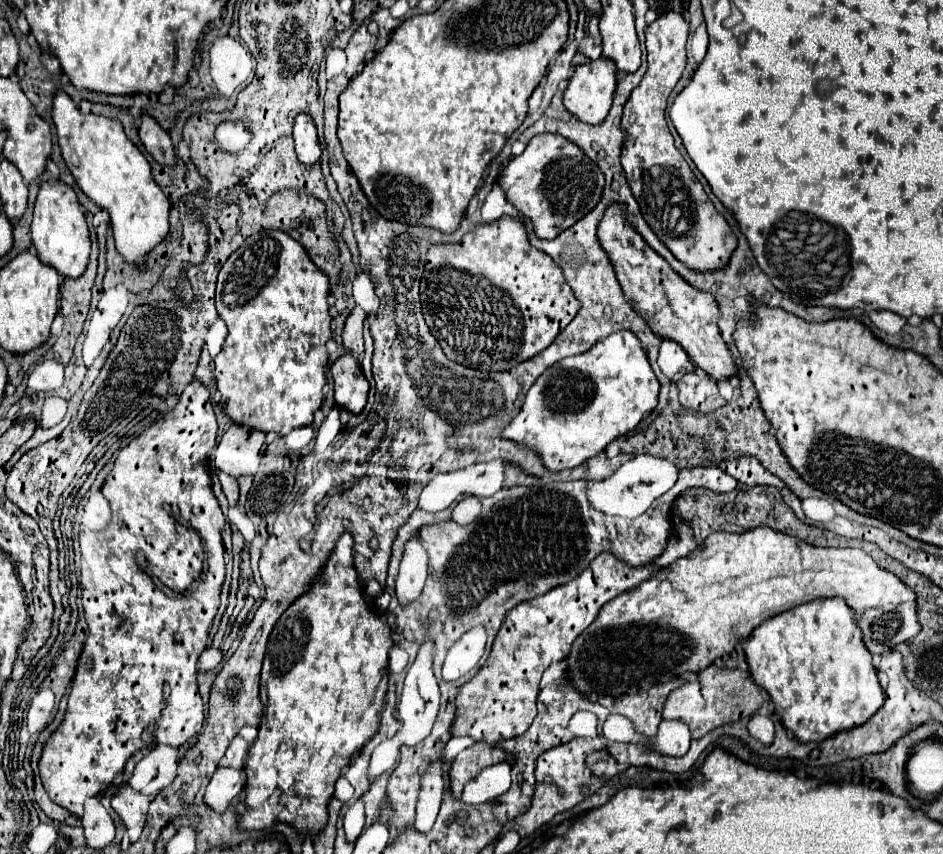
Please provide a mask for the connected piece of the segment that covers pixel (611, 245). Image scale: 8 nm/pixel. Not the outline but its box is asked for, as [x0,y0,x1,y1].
[598,204,738,382]

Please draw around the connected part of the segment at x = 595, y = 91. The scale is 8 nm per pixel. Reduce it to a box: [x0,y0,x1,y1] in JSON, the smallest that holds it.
[564,60,616,124]

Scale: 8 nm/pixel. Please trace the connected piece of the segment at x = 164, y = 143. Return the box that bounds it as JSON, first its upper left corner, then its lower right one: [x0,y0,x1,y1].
[138,116,176,166]

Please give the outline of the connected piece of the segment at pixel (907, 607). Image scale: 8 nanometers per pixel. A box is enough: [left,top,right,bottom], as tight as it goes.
[566,526,920,700]

